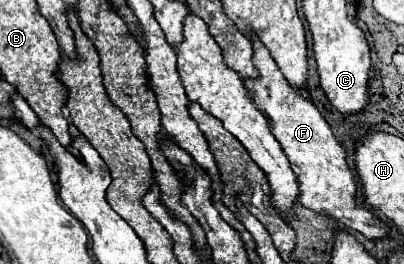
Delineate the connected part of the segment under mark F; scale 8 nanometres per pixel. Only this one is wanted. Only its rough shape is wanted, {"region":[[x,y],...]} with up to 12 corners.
{"region":[[255,33],[247,95],[299,179],[299,201],[367,239],[345,149]]}

